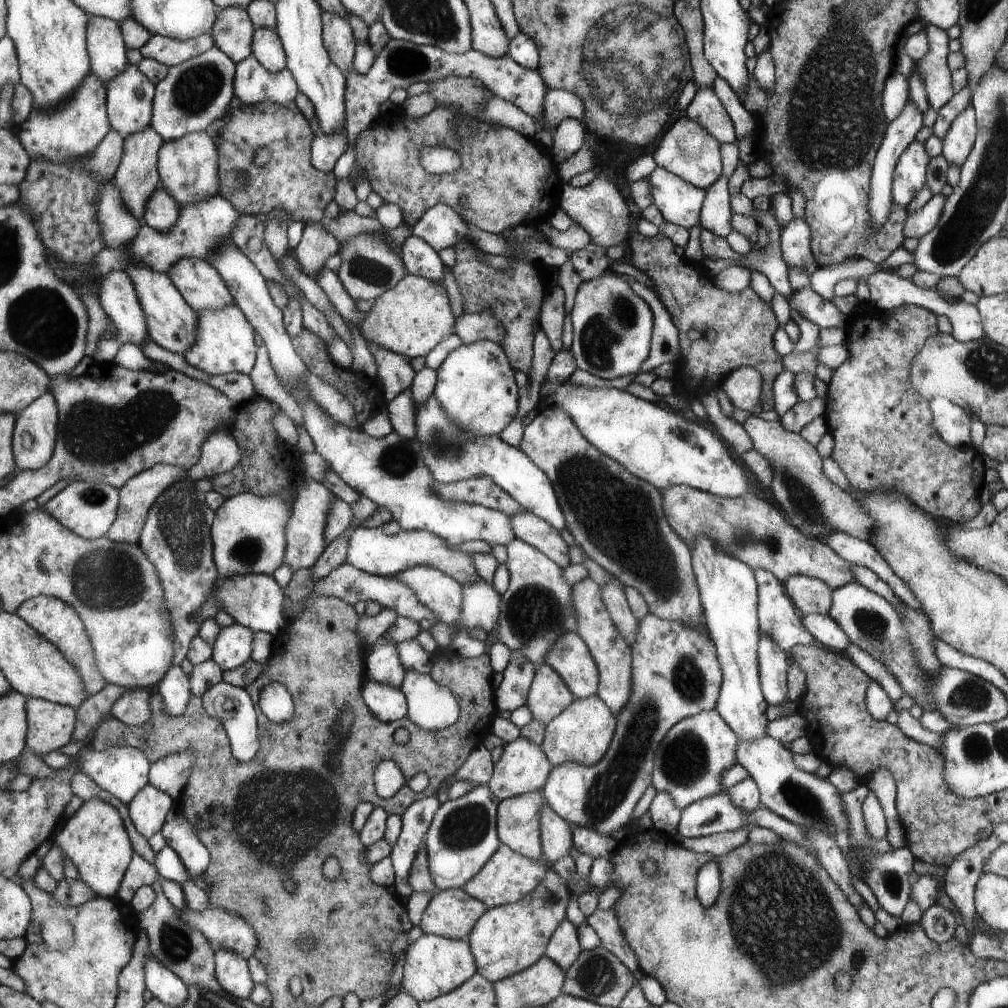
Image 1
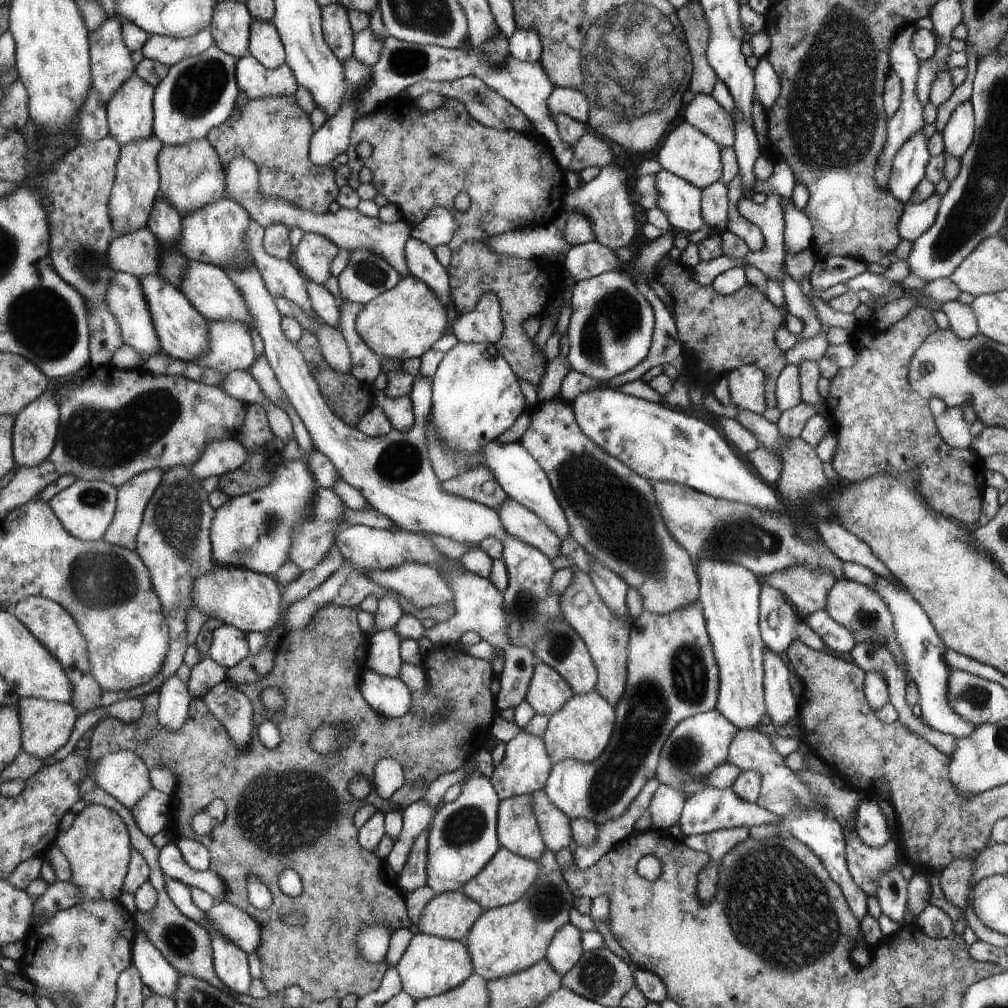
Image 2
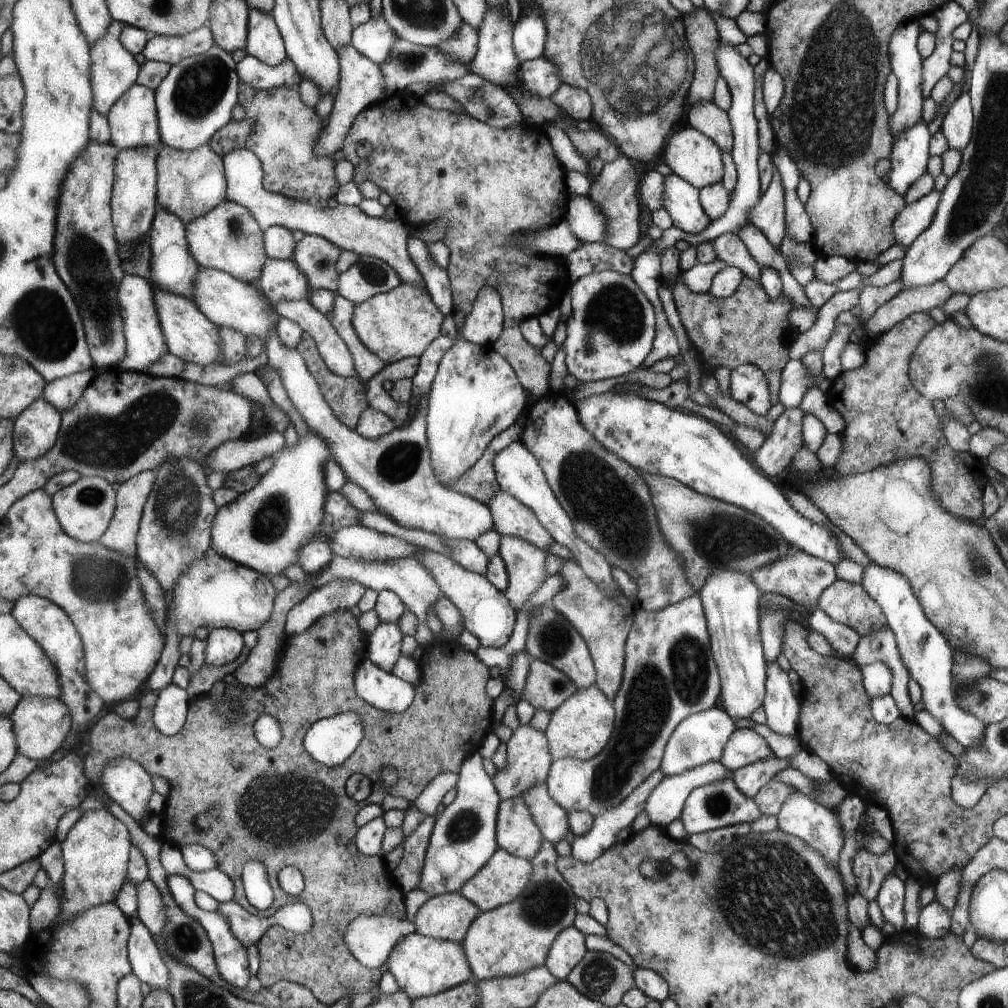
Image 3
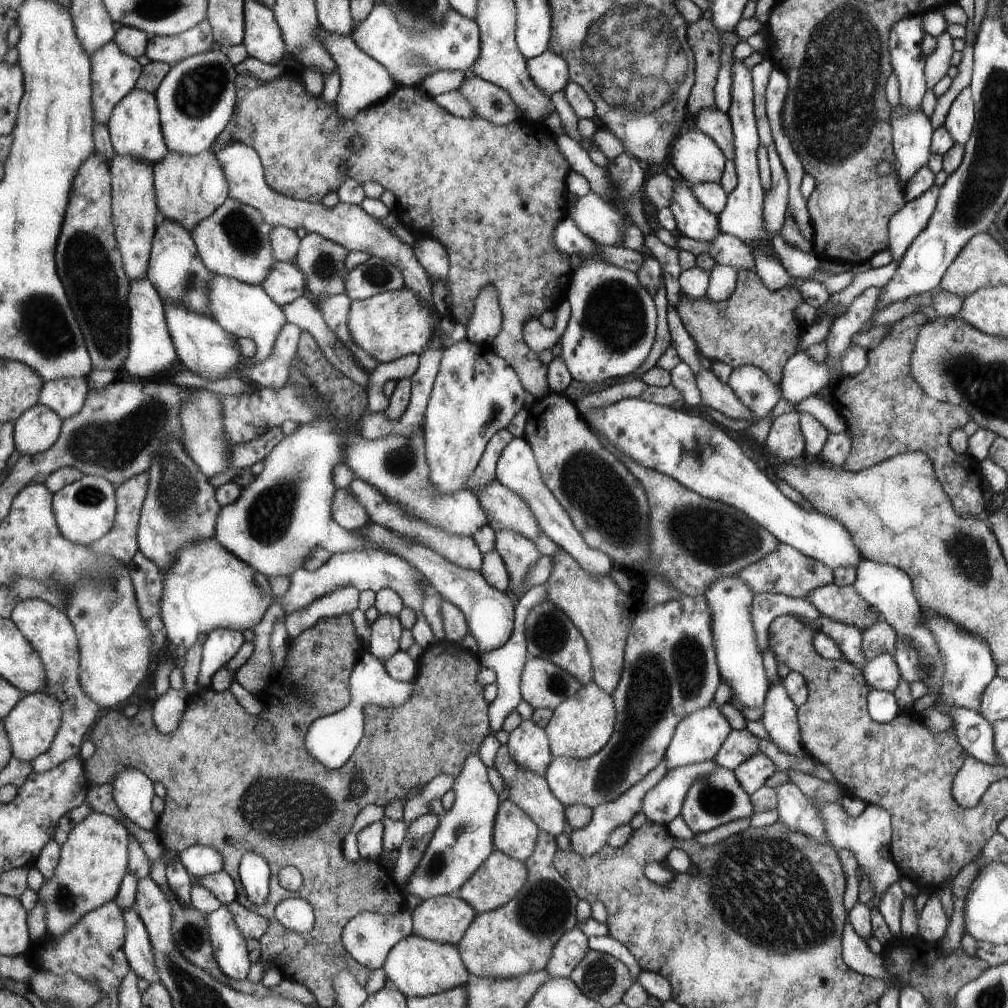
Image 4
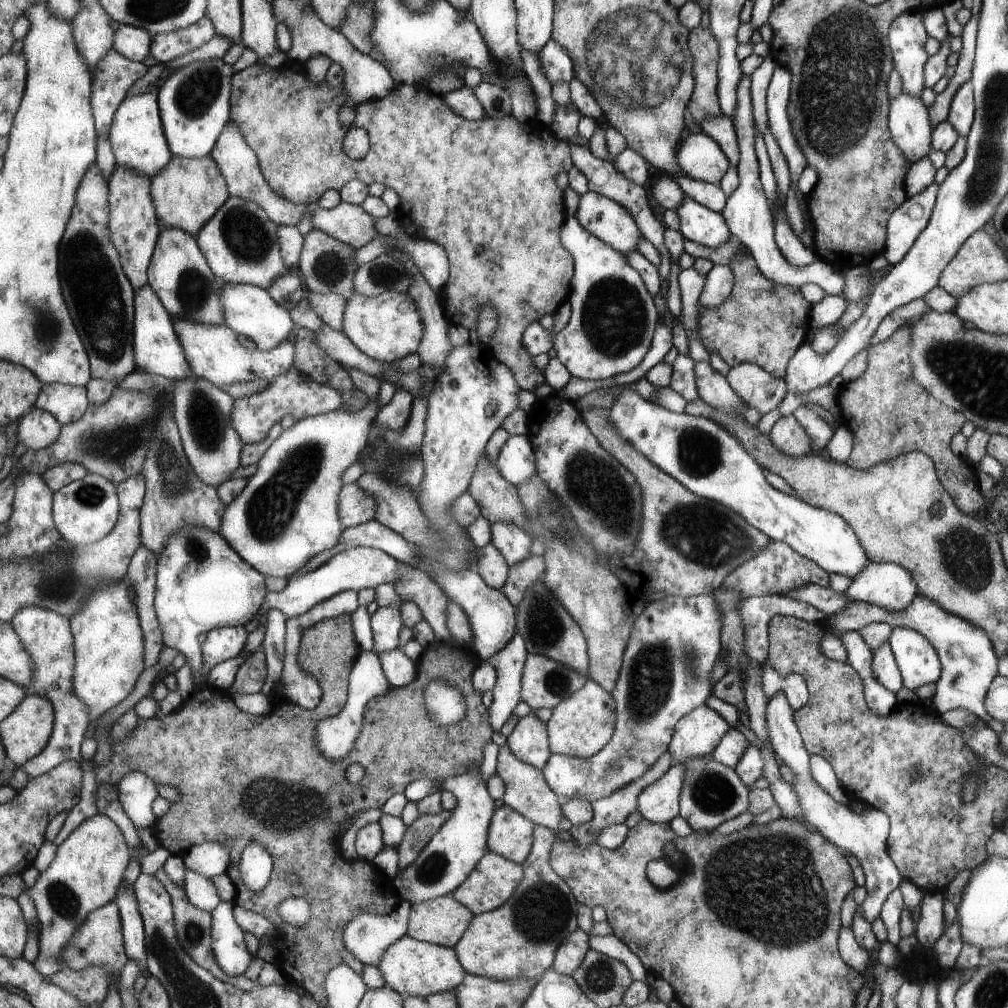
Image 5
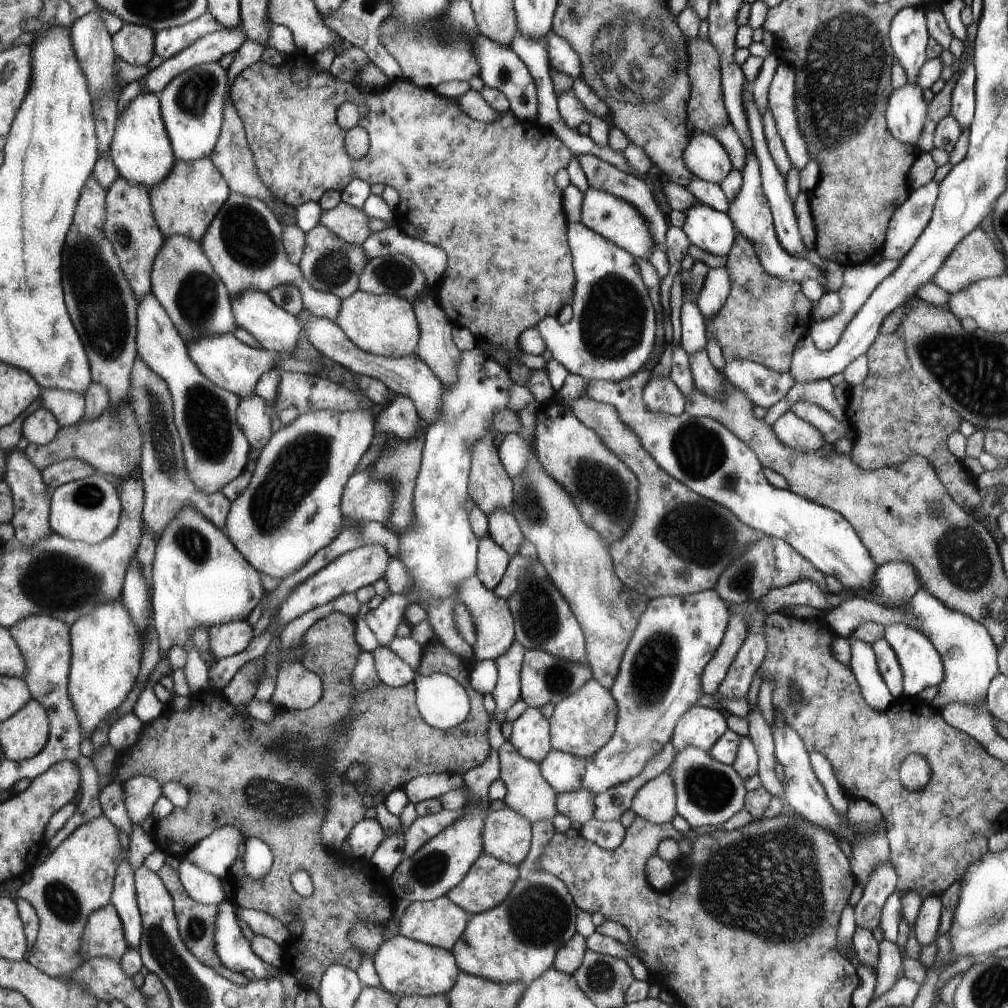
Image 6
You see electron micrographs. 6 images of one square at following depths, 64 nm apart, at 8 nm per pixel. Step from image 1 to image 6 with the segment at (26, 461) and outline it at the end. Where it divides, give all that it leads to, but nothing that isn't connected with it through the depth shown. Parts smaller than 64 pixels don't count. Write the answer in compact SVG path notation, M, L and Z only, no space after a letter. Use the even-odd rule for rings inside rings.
M42 406L24 420L22 435L29 443L46 446L56 440L60 431L60 422L53 410L50 410L49 406Z

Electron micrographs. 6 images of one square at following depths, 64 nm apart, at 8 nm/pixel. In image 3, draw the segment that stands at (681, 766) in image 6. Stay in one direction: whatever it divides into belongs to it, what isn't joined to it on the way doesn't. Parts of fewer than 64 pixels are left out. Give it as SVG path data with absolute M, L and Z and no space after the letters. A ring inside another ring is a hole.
M731 776L731 778L725 778L721 782L709 782L709 784L693 788L687 799L684 800L680 818L685 832L693 835L730 826L731 824L741 824L741 822L750 825L759 816L760 813L755 802L737 790L733 776Z

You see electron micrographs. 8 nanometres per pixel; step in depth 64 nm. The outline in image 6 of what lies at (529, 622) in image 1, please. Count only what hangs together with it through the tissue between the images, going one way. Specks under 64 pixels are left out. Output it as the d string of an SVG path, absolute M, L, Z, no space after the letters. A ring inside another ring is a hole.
M503 508L493 510L487 514L487 533L497 546L511 556L516 555L517 548L521 546L524 536L521 534L520 526L517 525L516 518L512 512L507 512Z

